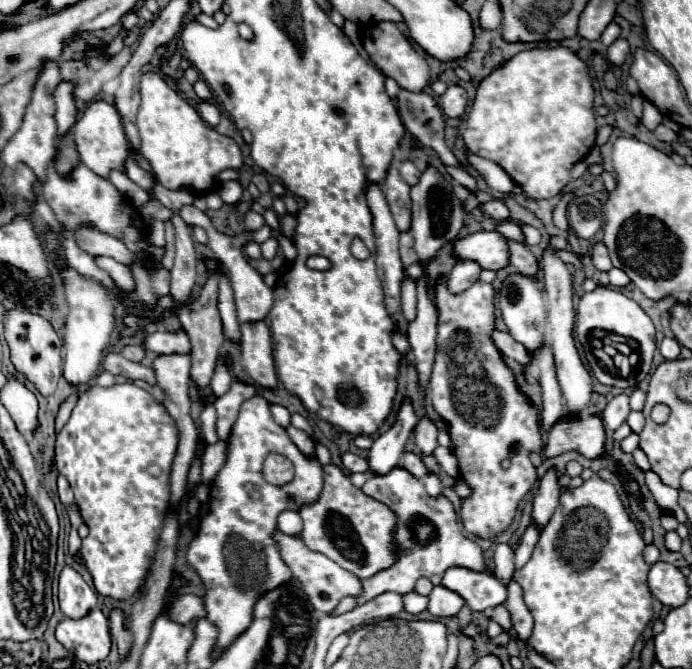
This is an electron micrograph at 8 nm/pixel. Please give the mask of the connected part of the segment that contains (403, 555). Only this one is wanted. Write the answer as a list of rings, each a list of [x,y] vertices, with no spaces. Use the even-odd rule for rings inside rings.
[[[396,467],[388,475],[374,475],[364,483],[362,491],[370,497],[376,497],[376,501],[382,501],[384,505],[388,505],[388,509],[392,509],[392,513],[396,513],[396,561],[388,569],[376,573],[376,577],[368,577],[368,581],[360,579],[362,593],[358,597],[344,597],[330,615],[342,615],[386,591],[404,595],[414,589],[420,577],[426,577],[434,585],[440,585],[440,577],[448,567],[460,565],[476,571],[486,571],[482,549],[462,535],[452,503],[446,497],[428,497],[424,485],[408,471]]]

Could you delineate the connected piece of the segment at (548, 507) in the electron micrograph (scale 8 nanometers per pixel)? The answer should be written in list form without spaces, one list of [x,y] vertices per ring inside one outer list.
[[[550,467],[542,477],[540,477],[540,487],[534,497],[534,511],[532,519],[544,527],[548,519],[552,517],[554,509],[558,507],[558,497],[560,497],[560,485],[558,485],[558,473],[554,467]]]

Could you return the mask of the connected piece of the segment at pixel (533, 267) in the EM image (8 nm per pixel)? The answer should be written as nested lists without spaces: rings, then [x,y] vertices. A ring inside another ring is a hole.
[[[508,239],[508,251],[510,251],[510,263],[520,273],[524,273],[524,275],[536,275],[538,273],[538,261],[524,243]]]

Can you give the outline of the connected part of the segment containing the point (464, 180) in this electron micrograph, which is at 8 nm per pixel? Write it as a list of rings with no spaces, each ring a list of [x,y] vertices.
[[[444,165],[444,169],[446,169],[446,173],[448,173],[456,183],[460,183],[460,185],[468,187],[468,191],[476,193],[476,179],[472,179],[468,173],[460,171],[458,167],[448,167],[448,165]]]

